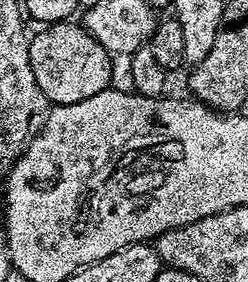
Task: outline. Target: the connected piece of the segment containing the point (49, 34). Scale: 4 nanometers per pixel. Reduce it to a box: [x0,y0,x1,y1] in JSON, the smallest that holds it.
[29,20,112,106]

